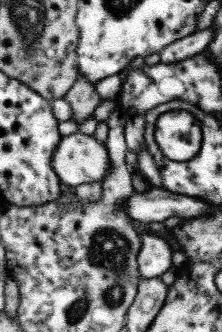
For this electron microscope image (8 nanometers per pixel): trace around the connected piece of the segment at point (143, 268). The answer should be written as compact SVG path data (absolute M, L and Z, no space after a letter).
M149 230L139 234L141 247L137 251L137 272L140 279L155 278L172 267L172 251L159 234Z

